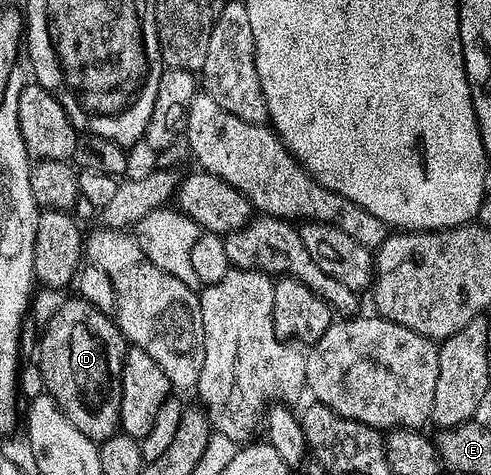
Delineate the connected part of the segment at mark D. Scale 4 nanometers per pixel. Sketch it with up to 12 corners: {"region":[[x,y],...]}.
{"region":[[65,298],[42,327],[44,390],[97,441],[120,431],[126,340]]}

